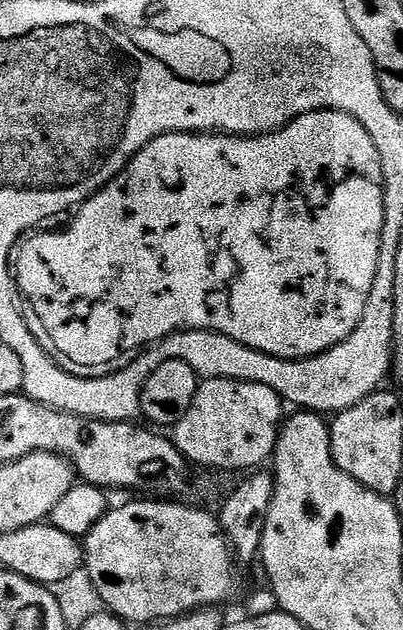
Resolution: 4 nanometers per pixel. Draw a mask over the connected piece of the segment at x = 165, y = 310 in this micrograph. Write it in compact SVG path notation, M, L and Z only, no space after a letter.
M326 109L315 113L307 113L294 119L289 125L277 129L274 133L259 137L237 137L235 135L165 135L156 137L142 151L138 151L131 159L131 170L126 175L114 177L104 191L98 191L92 197L92 205L80 213L80 221L76 225L66 225L65 237L36 237L29 245L24 245L24 253L20 257L20 285L24 285L24 293L32 297L36 312L42 314L42 328L48 325L48 333L52 333L52 341L66 354L66 360L82 369L98 369L102 365L112 365L118 358L135 354L145 347L151 347L171 333L183 333L185 329L205 329L208 333L220 333L224 337L234 339L254 351L262 351L271 357L281 357L284 361L302 361L306 357L316 357L342 343L358 327L362 315L366 311L366 299L370 295L370 287L374 287L374 275L378 271L378 255L382 243L382 223L384 222L384 165L378 155L378 147L374 147L374 139L349 115L339 113L337 109Z

